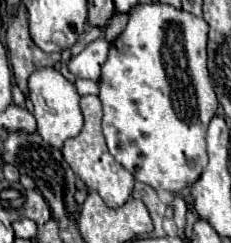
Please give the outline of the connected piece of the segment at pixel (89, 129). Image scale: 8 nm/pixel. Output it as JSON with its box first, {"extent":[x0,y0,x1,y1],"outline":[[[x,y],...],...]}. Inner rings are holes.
{"extent":[61,95,135,209],"outline":[[[97,95],[81,97],[81,111],[83,111],[83,117],[85,117],[85,125],[83,125],[83,129],[81,129],[81,133],[77,137],[65,141],[65,145],[61,149],[63,157],[69,163],[69,167],[73,169],[73,173],[87,185],[89,191],[99,193],[109,207],[117,209],[131,197],[135,177],[127,169],[123,169],[121,163],[117,163],[113,159],[113,155],[109,153],[109,149],[105,145],[105,137],[103,137],[103,131],[101,131],[103,111],[101,111],[99,97]]]}

